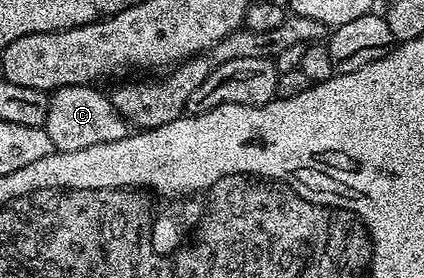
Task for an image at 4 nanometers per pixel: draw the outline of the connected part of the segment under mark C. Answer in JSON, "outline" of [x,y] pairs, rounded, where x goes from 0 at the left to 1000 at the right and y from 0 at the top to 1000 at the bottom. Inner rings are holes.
{"outline":[[[217,306],[139,313],[116,335],[116,381],[104,464],[120,486],[120,514],[137,550],[196,543],[196,529],[224,529],[224,514],[271,514],[271,500],[304,489],[309,453],[267,378],[255,345]]]}

